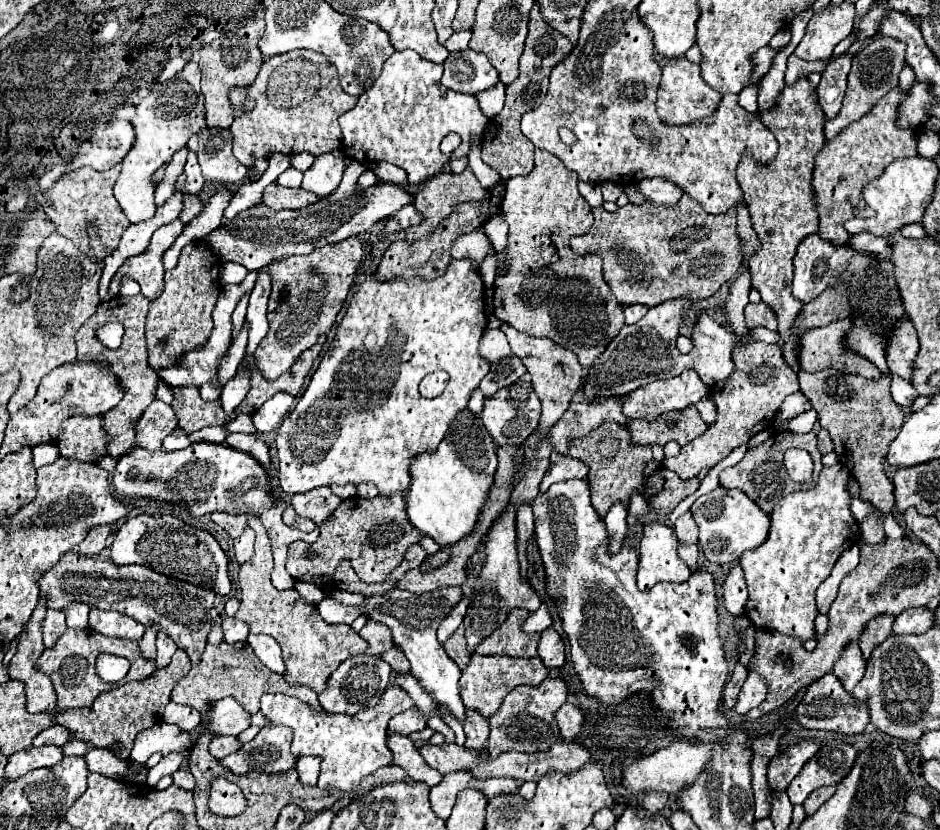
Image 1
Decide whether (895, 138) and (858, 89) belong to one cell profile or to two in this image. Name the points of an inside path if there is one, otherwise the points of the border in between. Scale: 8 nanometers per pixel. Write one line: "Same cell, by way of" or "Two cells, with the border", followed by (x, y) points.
Two cells, with the border (840, 131), (853, 121), (861, 119), (865, 113), (869, 112), (869, 109), (873, 108), (877, 101), (880, 101), (889, 91), (898, 86)

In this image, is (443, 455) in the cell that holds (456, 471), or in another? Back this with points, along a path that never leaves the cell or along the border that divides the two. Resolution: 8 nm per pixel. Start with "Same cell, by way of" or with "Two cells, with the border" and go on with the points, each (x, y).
Same cell, by way of (448, 465)

